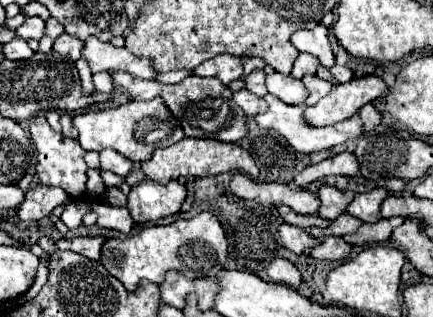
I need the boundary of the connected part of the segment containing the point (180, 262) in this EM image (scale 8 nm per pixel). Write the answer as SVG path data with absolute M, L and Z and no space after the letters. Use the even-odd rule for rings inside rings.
M199 212L189 220L175 220L167 226L145 226L139 234L113 238L103 244L101 264L123 282L127 290L135 290L141 280L161 284L167 270L179 270L187 278L217 276L227 258L227 238L219 220L211 212Z

